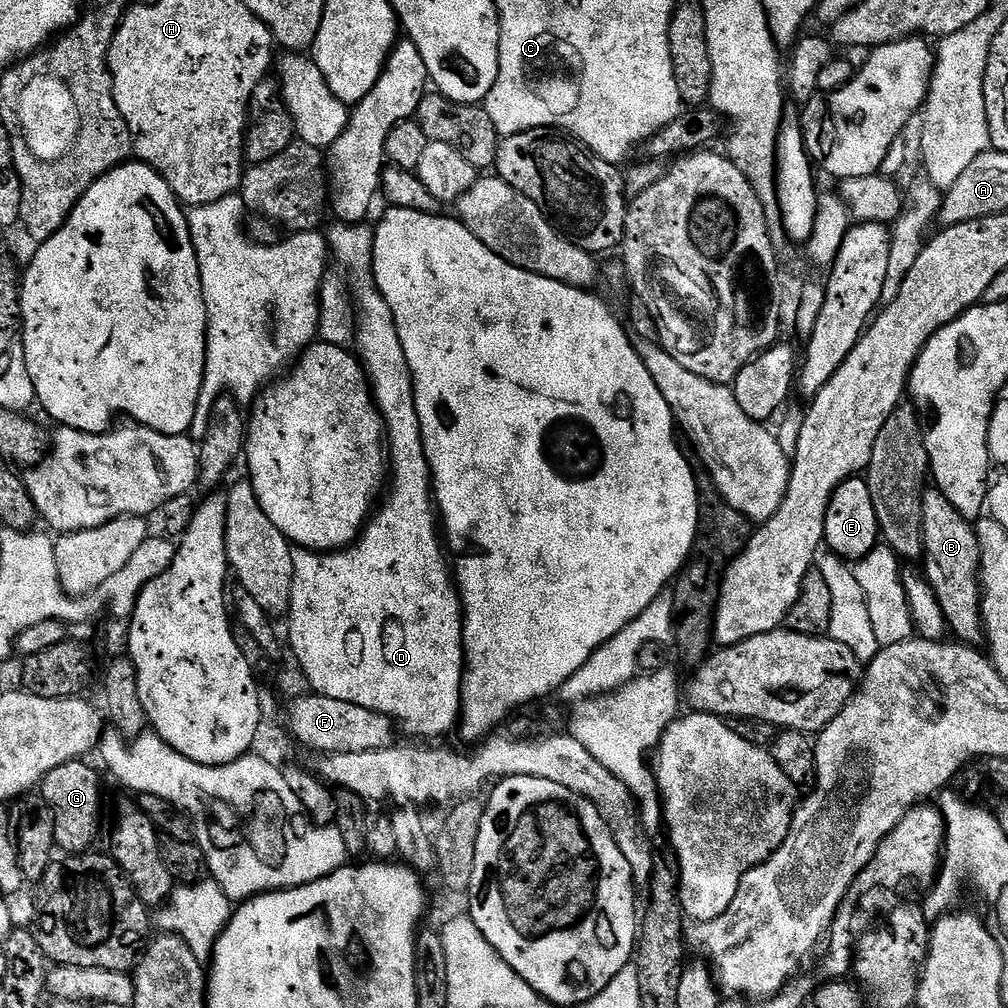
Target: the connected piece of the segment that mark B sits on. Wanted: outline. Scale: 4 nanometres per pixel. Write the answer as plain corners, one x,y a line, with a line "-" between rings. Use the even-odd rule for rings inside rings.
935,486
922,498
922,538
922,572
938,598
938,606
942,606
949,633
969,646
979,645
985,639
984,615
980,613
980,543
975,527

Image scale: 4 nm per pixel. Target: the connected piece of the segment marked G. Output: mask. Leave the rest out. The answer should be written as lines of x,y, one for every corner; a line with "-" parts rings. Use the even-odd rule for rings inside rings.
77,758
62,766
54,766
42,781
42,795
54,814
56,847
64,854
84,854
100,832
100,815
104,812
104,784
100,776
-
44,788
44,789
43,789

